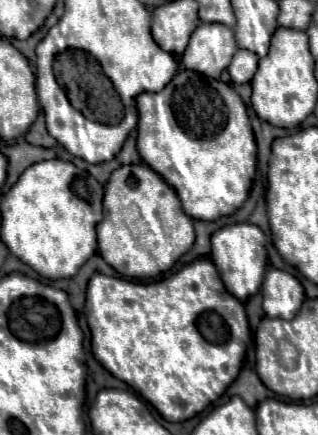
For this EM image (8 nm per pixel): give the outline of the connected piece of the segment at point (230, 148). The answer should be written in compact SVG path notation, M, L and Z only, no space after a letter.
M181 69L163 91L141 93L137 109L137 151L179 193L189 217L215 221L245 203L255 177L257 145L253 133L249 137L247 109L232 84L225 83L223 91L221 81Z

